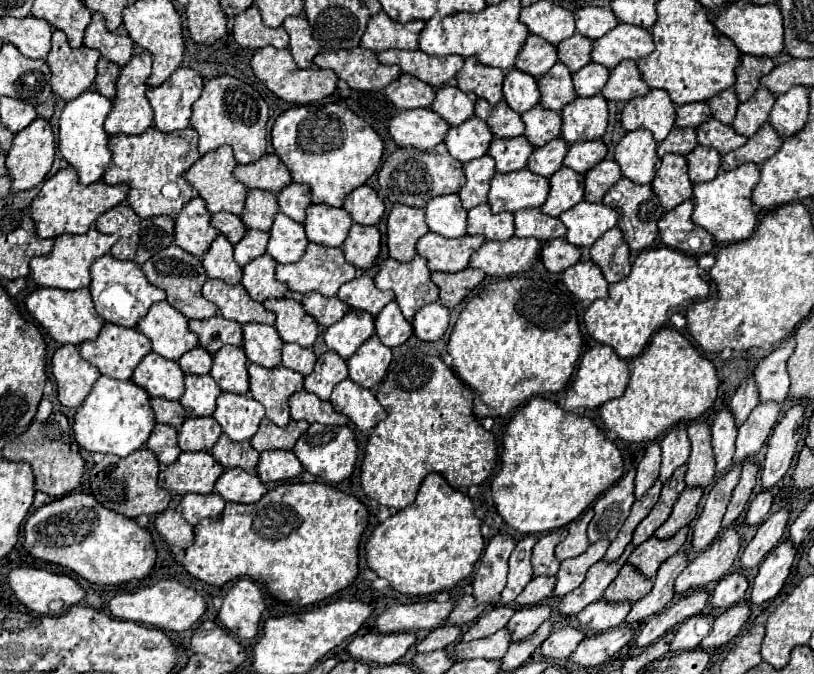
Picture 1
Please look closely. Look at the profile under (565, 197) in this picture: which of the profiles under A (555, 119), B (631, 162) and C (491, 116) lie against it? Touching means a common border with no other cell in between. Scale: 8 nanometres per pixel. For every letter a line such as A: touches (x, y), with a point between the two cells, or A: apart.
A: apart
B: apart
C: apart

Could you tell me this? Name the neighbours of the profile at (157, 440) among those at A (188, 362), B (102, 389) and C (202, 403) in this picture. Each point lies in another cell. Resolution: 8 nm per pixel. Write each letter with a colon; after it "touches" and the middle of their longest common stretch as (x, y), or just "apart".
A: apart
B: touches (149, 434)
C: apart

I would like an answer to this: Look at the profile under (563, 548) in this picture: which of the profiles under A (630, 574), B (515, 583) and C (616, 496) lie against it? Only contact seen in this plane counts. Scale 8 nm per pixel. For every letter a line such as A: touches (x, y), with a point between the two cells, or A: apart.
A: apart
B: apart
C: touches (587, 525)

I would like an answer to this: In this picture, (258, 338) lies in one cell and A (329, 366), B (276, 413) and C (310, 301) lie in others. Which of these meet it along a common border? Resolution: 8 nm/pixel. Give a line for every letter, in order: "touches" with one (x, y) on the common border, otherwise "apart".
A: apart
B: touches (263, 366)
C: apart

